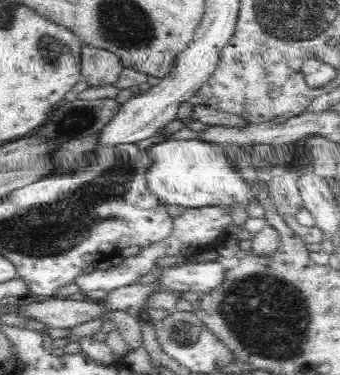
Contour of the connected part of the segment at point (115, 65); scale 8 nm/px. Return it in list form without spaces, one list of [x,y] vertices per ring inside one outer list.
[[[83,43],[80,74],[88,86],[97,88],[97,86],[115,85],[123,68],[121,59],[116,54]]]

